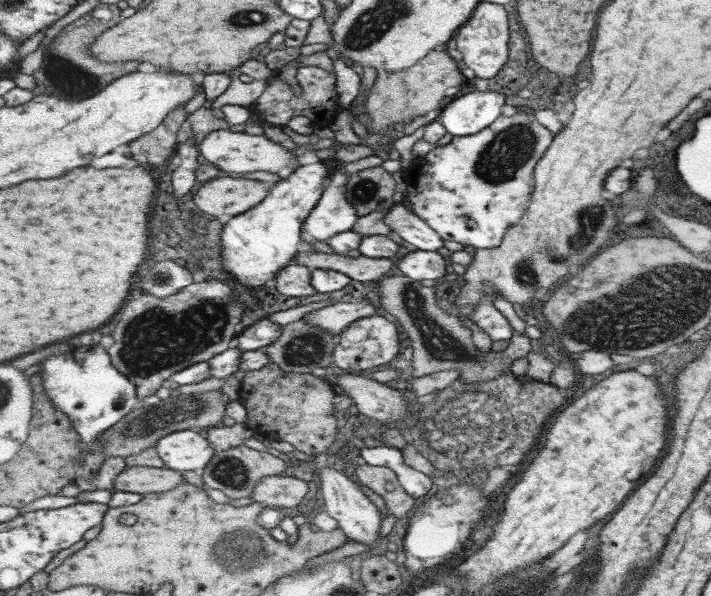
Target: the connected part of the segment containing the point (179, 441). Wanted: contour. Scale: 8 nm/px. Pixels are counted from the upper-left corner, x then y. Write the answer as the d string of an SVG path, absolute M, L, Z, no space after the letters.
M195 429L172 432L160 438L155 447L158 456L164 461L165 466L181 472L183 472L183 470L193 470L202 473L203 469L212 462L217 452L204 432Z

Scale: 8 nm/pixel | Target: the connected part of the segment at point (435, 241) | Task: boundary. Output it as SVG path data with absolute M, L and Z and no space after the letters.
M403 204L393 206L384 221L393 232L419 250L436 251L443 248L443 237Z

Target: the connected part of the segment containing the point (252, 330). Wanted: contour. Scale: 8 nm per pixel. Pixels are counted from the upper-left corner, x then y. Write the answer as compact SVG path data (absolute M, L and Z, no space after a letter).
M263 318L250 327L240 330L236 345L243 351L259 350L273 344L282 333L282 324Z

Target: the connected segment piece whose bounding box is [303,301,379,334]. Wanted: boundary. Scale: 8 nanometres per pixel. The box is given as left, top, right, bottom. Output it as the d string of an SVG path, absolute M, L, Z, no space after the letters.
M339 302L333 303L325 308L312 310L304 316L314 326L320 326L328 332L341 334L351 323L360 321L368 316L375 316L379 307L369 302Z

